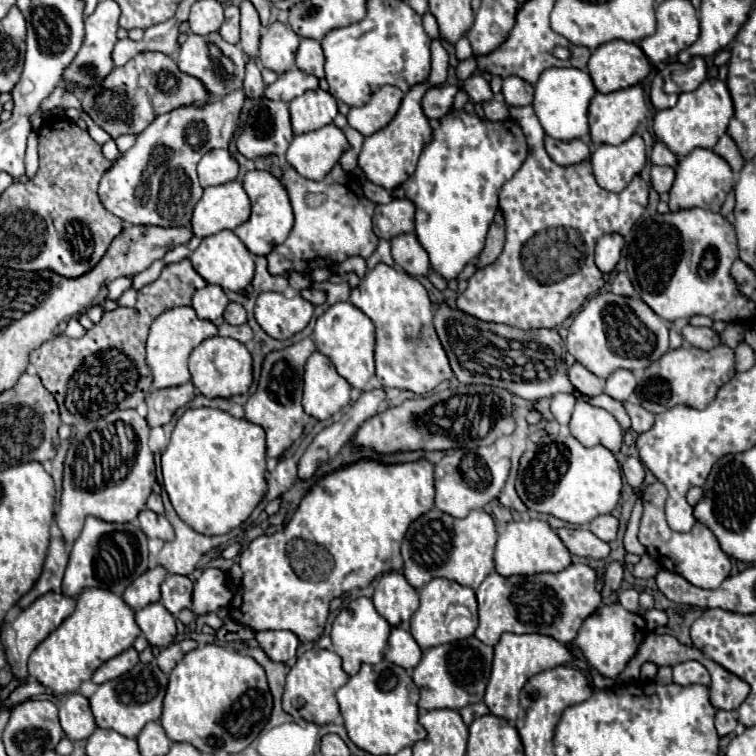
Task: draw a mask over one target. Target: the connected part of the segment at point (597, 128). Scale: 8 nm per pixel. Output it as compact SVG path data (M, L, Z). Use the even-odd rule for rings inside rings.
M640 85L628 87L628 89L620 89L614 93L596 93L590 101L588 107L588 123L590 123L590 139L594 145L600 143L608 143L608 145L620 145L622 141L626 141L630 135L636 133L638 125L646 119L648 107L646 107L646 99L644 99L644 91Z

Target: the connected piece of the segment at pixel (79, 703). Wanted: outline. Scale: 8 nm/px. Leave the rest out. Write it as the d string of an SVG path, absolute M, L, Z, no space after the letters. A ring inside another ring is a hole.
M80 693L68 695L66 701L58 705L58 709L60 709L60 725L68 739L72 741L88 739L90 733L96 729L90 703Z

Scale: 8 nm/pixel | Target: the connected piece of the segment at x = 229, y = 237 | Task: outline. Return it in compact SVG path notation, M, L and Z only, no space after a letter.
M220 231L202 239L200 247L190 255L190 261L206 283L220 285L224 291L244 291L254 277L254 255L232 231Z

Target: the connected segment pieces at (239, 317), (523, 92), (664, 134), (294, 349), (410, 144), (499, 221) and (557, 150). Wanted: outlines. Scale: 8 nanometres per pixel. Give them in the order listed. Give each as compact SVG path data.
M230 303L226 307L226 313L224 313L224 321L230 323L230 325L244 325L248 319L246 319L246 309L238 303Z
M508 77L508 79L504 79L502 95L504 95L504 103L506 103L508 107L532 105L534 87L532 87L530 83L522 81L520 77Z
M706 79L698 89L690 93L682 93L672 109L656 111L654 135L658 141L664 141L672 153L684 157L696 147L712 149L716 141L726 133L732 115L734 115L734 105L726 83L720 79Z
M306 337L282 351L268 353L262 365L262 377L258 383L256 393L246 401L246 419L256 423L266 433L266 455L268 457L282 457L284 451L292 447L292 443L304 431L306 413L302 409L302 373L306 359L316 351L314 339Z
M440 39L432 41L430 51L432 51L432 69L430 69L428 79L410 87L410 91L404 95L402 105L400 105L398 113L394 115L394 119L384 129L380 129L378 133L374 133L374 135L364 139L364 145L362 145L362 151L360 151L360 157L358 157L358 165L362 167L366 177L372 183L382 185L388 191L392 191L394 187L404 183L414 173L418 157L420 157L422 149L430 143L430 137L432 137L432 127L428 123L428 117L422 113L422 97L424 97L424 93L428 89L446 83L446 77L448 77L448 53L442 47Z
M496 213L494 221L488 229L488 235L486 235L486 245L476 259L476 267L484 269L486 265L494 263L498 259L498 255L502 253L502 247L504 247L504 217L500 213Z
M544 137L546 153L558 163L558 165L574 165L584 159L588 159L590 151L582 139L574 141L554 141L554 137Z

